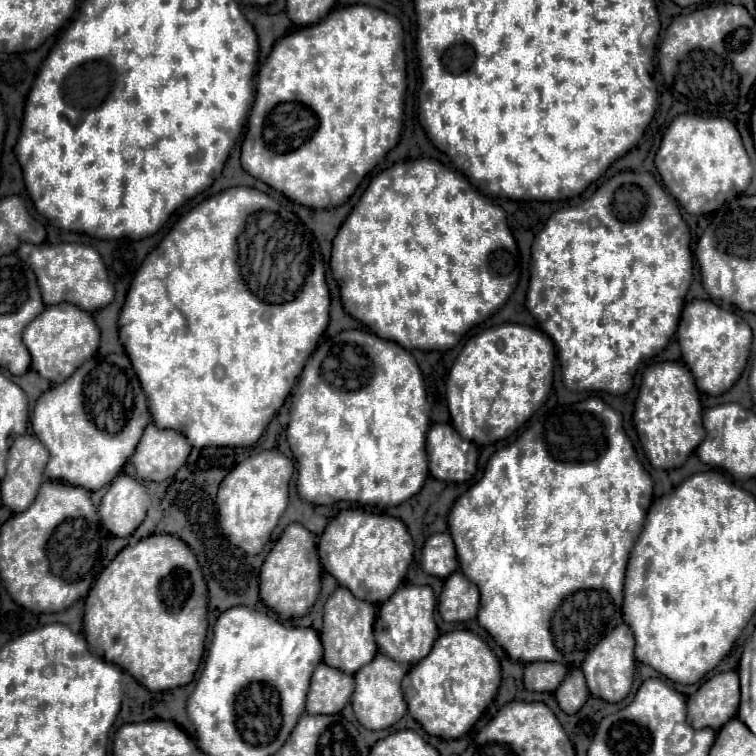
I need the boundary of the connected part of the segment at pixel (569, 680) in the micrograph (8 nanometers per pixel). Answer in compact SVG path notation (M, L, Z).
M574 668L564 678L564 684L560 684L560 688L556 690L556 700L566 714L574 714L584 706L586 698L588 698L588 688L584 674L580 668Z

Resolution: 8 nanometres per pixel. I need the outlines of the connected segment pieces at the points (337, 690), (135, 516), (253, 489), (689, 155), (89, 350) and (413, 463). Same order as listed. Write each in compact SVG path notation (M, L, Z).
M320 662L312 674L306 712L338 714L350 700L352 692L354 692L354 678L350 674Z
M120 474L104 494L98 514L104 528L114 536L130 536L144 520L148 492L132 476Z
M262 450L240 462L218 488L218 514L220 526L226 538L244 550L246 554L260 554L264 544L270 540L280 516L288 506L288 482L292 478L294 464L282 452Z
M680 114L662 136L654 164L662 182L688 214L710 214L742 194L752 180L752 164L740 132L728 118L702 118Z
M64 302L56 306L46 306L46 310L26 326L24 344L32 356L30 368L36 370L42 378L60 384L68 376L72 376L72 372L80 368L84 360L90 360L98 353L100 330L86 310Z
M344 330L340 334L320 342L320 348L316 348L316 352L308 358L308 364L304 366L300 380L298 380L296 388L292 390L292 408L290 408L290 424L287 426L287 441L296 462L298 496L310 504L350 502L362 506L392 508L392 506L406 502L414 494L418 494L428 478L426 432L430 428L430 408L426 404L426 390L424 390L422 372L420 372L414 356L396 342L382 340L380 336L376 336L372 332L364 332L364 330Z

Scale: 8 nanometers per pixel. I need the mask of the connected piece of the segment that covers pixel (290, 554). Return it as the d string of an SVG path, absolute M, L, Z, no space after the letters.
M288 524L270 550L260 570L260 598L280 618L306 616L320 594L320 558L316 552L316 536L302 524Z

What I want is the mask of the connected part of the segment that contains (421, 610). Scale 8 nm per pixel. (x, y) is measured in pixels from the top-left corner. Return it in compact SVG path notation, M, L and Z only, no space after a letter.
M412 584L400 586L380 606L378 620L374 624L378 650L400 664L410 664L410 666L418 664L424 656L428 656L428 652L432 650L432 644L438 638L434 610L436 610L436 598L430 586L412 586Z

